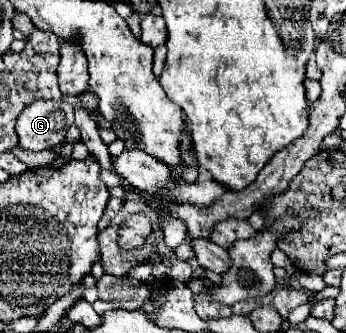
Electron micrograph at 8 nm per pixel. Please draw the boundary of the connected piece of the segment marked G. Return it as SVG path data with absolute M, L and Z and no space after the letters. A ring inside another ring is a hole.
M34 101L18 117L20 147L44 151L58 145L74 123L74 107L66 101Z

